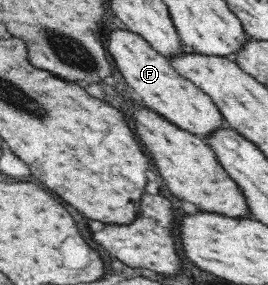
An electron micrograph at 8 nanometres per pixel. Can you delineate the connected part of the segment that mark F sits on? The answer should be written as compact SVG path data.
M114 28L108 30L105 48L137 100L178 128L207 138L218 127L228 127L227 121L212 99L190 79L181 76L169 63L168 58L154 50L142 36L132 31Z

